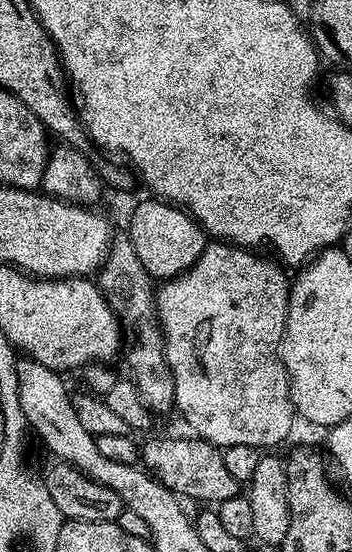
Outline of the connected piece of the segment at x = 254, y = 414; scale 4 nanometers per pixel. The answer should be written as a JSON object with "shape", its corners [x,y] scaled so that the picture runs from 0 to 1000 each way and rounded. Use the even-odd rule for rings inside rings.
{"shape":[[[597,438],[540,487],[500,504],[469,509],[446,524],[449,583],[460,596],[460,618],[472,621],[472,654],[483,659],[494,685],[494,739],[528,759],[531,772],[543,775],[537,781],[560,795],[588,797],[591,803],[628,813],[648,808],[716,808],[736,815],[767,815],[776,813],[767,812],[776,804],[790,804],[815,793],[835,761],[841,763],[841,748],[827,721],[824,688],[815,685],[815,670],[801,654],[801,614],[813,596],[827,518],[821,498],[813,498],[818,498],[815,487],[764,462],[736,460],[707,449],[679,449],[670,442]]]}

